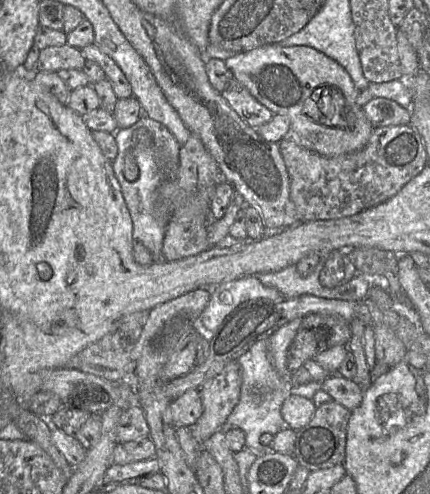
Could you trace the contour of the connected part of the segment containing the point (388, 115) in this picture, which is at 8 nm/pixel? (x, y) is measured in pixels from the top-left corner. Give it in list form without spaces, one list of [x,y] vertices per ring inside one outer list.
[[[383,97],[373,98],[362,109],[374,128],[407,125],[412,117],[410,109]]]

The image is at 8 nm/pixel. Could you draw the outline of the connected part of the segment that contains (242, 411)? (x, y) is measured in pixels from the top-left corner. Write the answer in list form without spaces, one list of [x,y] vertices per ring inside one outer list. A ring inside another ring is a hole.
[[[268,336],[256,340],[238,360],[242,370],[242,388],[240,400],[226,422],[226,430],[236,427],[244,431],[245,447],[259,456],[273,451],[270,445],[261,442],[263,433],[275,436],[278,432],[290,428],[281,415],[284,399],[290,394],[291,384],[288,376],[281,375],[273,366],[268,350]]]

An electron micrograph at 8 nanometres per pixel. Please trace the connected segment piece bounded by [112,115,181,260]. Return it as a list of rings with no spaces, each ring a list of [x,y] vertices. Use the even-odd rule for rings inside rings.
[[[142,117],[131,127],[118,129],[115,133],[115,140],[118,153],[112,161],[112,167],[116,178],[121,186],[122,194],[127,204],[133,223],[134,241],[142,243],[152,254],[154,260],[161,259],[161,248],[165,236],[165,225],[159,224],[153,216],[153,206],[156,199],[156,190],[167,174],[173,174],[177,168],[179,160],[180,144],[171,131],[160,122]],[[139,128],[146,128],[152,133],[154,146],[145,146],[135,142],[135,132]],[[127,155],[134,158],[139,166],[139,177],[129,181],[125,176]]]

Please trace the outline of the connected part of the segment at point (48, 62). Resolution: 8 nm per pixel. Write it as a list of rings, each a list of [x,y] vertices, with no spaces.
[[[51,46],[40,50],[38,70],[58,72],[63,69],[83,69],[86,59],[81,50],[70,46]]]

